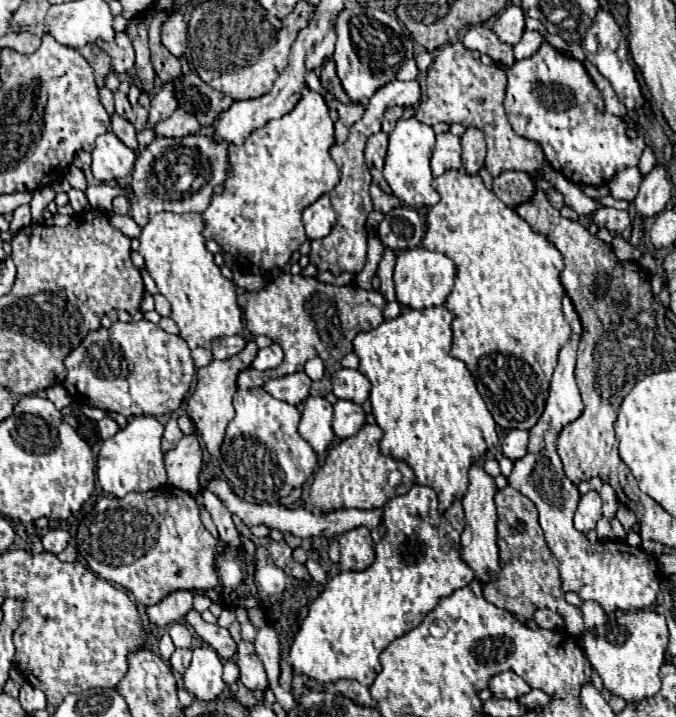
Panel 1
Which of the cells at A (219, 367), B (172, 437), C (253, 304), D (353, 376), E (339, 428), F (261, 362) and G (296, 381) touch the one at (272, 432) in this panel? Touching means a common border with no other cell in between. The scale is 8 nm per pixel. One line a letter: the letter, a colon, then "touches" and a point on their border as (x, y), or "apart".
A: touches (227, 424)
B: apart
C: touches (249, 387)
D: apart
E: apart
F: apart
G: touches (279, 398)

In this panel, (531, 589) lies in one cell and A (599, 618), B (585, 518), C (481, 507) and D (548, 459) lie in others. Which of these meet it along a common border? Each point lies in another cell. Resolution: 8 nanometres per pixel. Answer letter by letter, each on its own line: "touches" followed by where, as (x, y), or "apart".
A: touches (582, 620)
B: apart
C: touches (496, 540)
D: touches (536, 509)

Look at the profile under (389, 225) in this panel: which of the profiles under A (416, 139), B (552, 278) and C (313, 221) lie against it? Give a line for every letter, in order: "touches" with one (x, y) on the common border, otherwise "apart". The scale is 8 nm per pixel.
A: touches (411, 207)
B: touches (425, 230)
C: apart

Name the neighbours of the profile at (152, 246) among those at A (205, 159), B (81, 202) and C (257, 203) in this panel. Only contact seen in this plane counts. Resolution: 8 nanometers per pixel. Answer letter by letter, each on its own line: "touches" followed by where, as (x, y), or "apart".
A: touches (171, 212)
B: apart
C: touches (203, 227)

